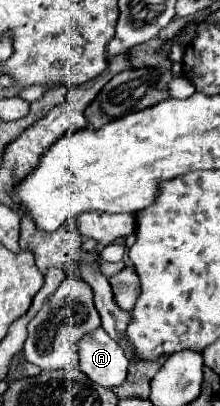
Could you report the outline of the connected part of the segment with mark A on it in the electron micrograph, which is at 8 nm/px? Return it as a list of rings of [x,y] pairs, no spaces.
[[[103,330],[91,332],[81,340],[81,370],[99,386],[115,388],[127,380],[129,360],[123,348]]]

